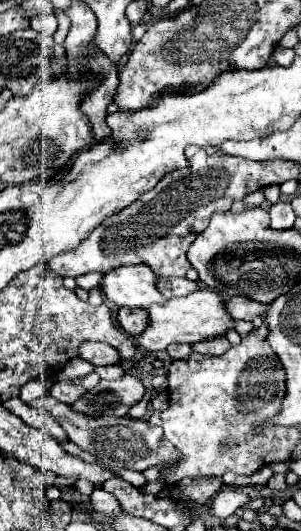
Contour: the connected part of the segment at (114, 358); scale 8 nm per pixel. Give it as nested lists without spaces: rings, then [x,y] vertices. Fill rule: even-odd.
[[[98,341],[82,343],[78,357],[92,363],[92,365],[114,365],[114,363],[120,361],[120,355],[112,345],[98,343]]]

